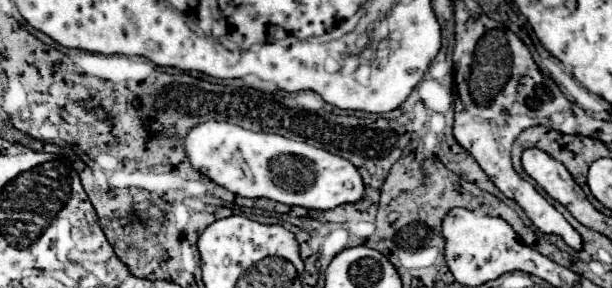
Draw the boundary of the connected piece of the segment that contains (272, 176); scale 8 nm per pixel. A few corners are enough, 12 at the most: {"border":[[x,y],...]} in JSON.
{"border":[[208,121],[196,171],[242,197],[322,211],[356,203],[350,161]]}

